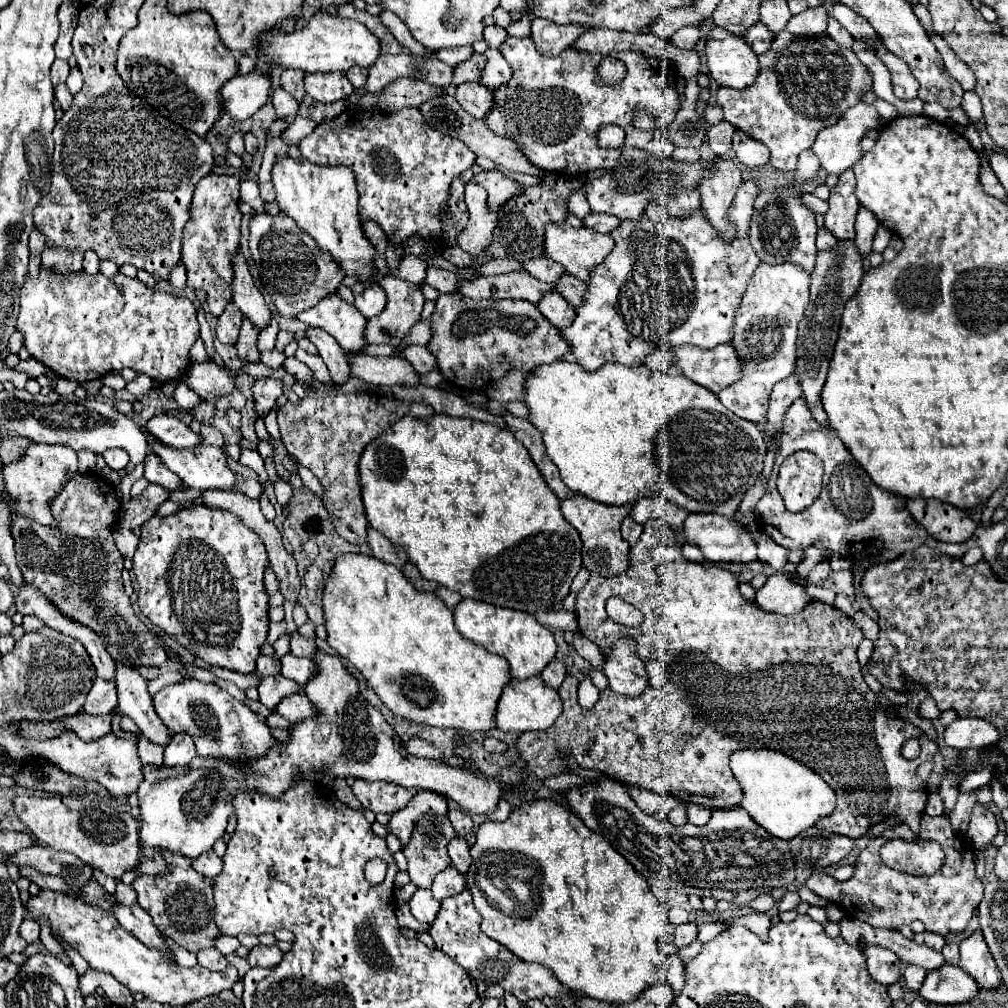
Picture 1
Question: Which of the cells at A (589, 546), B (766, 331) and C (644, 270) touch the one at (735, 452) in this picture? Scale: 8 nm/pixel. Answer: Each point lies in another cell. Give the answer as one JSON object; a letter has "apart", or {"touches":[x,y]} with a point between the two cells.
{"A":{"touches":[602,502]},"B":{"touches":[733,412]},"C":{"touches":[604,364]}}

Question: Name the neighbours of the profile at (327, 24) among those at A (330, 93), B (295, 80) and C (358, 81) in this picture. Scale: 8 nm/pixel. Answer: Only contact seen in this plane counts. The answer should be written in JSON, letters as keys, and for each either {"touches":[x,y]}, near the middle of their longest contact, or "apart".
{"A":{"touches":[326,72]},"B":{"touches":[296,68]},"C":{"touches":[356,66]}}

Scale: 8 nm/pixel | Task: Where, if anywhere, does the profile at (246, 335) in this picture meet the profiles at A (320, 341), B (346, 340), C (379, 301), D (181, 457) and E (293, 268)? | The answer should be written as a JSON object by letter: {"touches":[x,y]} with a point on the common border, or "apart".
{"A":"apart","B":"apart","C":"apart","D":"apart","E":"apart"}

